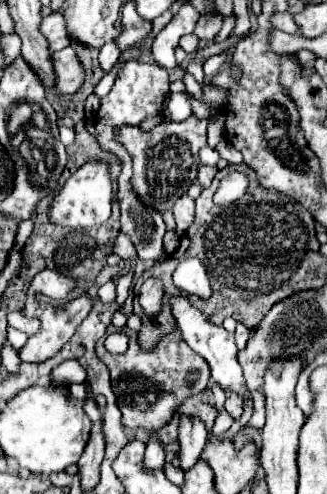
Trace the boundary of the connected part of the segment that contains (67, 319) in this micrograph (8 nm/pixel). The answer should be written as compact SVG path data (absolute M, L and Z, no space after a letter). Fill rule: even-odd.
M82 295L82 297L68 301L68 303L50 305L50 303L40 303L34 297L28 297L22 313L28 319L38 319L40 331L28 337L24 347L18 351L18 357L22 363L42 363L42 361L54 357L54 353L58 353L58 349L62 349L62 345L74 335L74 329L82 323L82 317L86 317L86 313L90 313L90 299Z

